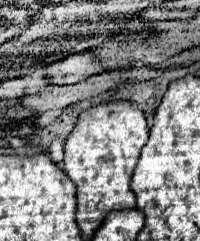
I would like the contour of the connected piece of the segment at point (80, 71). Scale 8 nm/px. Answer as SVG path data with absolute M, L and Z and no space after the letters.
M78 53L54 62L46 67L50 85L71 85L86 79L88 75L104 71L102 65L94 63L90 53Z

